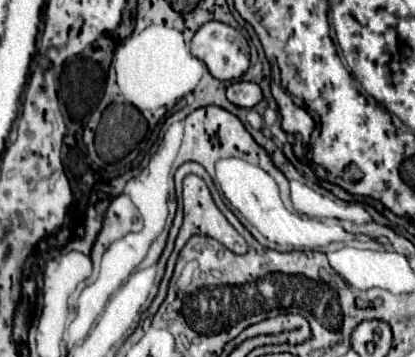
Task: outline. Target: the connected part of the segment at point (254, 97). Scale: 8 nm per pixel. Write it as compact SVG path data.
M236 81L228 87L228 101L238 107L252 109L256 103L260 103L260 99L262 99L262 91L256 83Z

